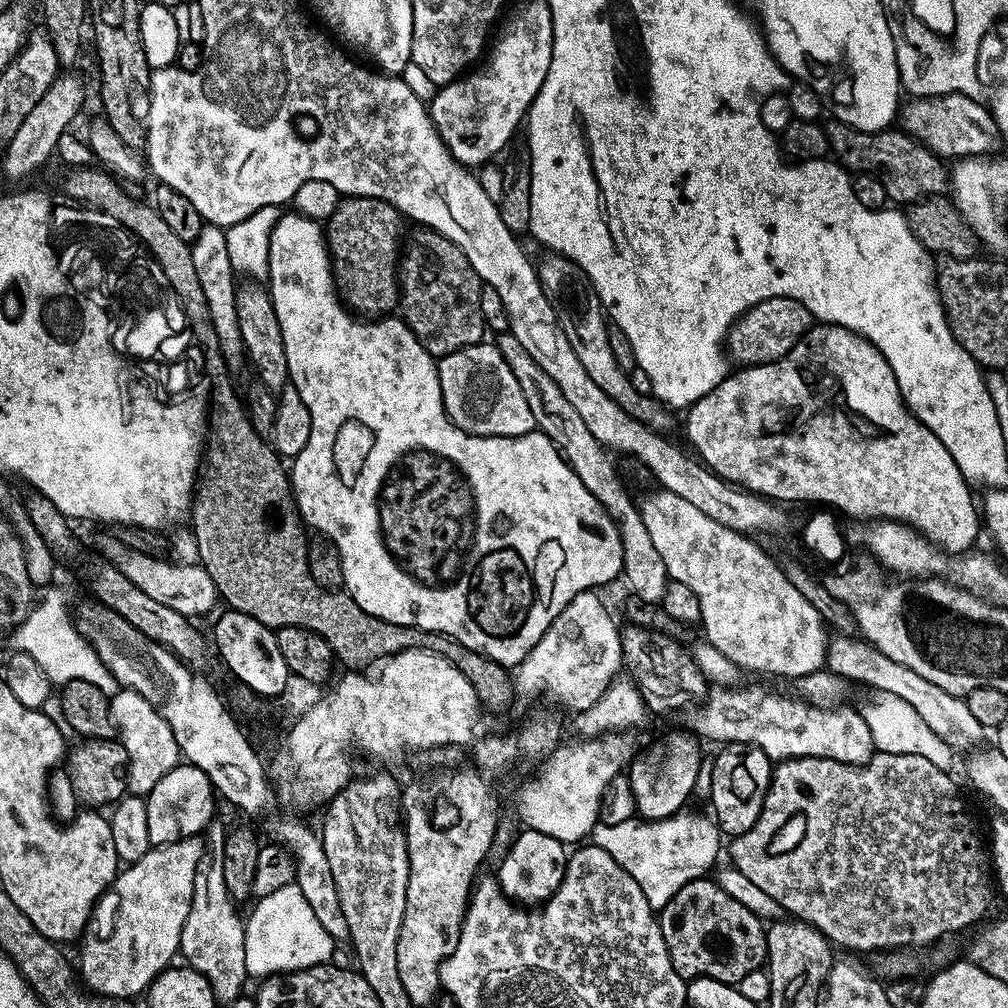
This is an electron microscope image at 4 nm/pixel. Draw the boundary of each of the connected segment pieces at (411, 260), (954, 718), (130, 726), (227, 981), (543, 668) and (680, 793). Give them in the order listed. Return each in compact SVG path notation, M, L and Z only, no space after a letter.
M420 226L415 230L412 237L407 237L406 251L398 260L398 308L404 311L404 323L434 358L481 343L486 329L480 301L480 275L454 242L431 228Z
M836 634L829 639L826 668L827 671L853 685L865 684L866 687L872 688L873 693L894 694L902 698L902 702L910 702L910 706L918 710L918 715L926 722L926 726L930 726L930 730L934 730L934 734L938 734L938 738L942 738L942 742L946 742L954 750L972 747L975 749L980 746L975 744L982 743L986 736L986 730L974 719L974 714L970 714L967 699L946 694L942 686L934 686L934 682L926 682L922 674L914 674L914 670L902 666L902 662L894 662L894 658L886 658L886 654L879 652L874 645L855 635Z
M120 690L111 697L112 722L118 729L119 743L123 744L128 755L128 786L127 791L134 796L147 797L154 786L170 769L181 763L180 747L174 738L174 730L158 714L158 710L142 694Z
M220 818L213 819L206 829L206 843L201 861L198 862L198 870L194 878L194 894L190 914L186 918L186 926L182 926L182 938L180 939L181 957L185 956L187 967L198 970L210 982L217 1001L221 1005L231 1005L232 1001L241 999L244 988L244 980L249 979L245 961L244 929L245 921L236 913L237 901L232 899L230 890L226 890L226 877L222 875L222 854L224 853L224 838L226 824Z
M589 590L573 598L566 610L562 610L562 614L553 619L552 625L545 630L544 637L530 650L527 658L515 665L514 692L519 699L520 696L524 700L549 696L552 700L560 699L569 708L569 713L584 712L594 706L594 702L598 702L598 698L606 694L612 681L621 675L620 664L622 668L625 663L624 651L620 645L621 629L616 628L607 606L596 595L595 591Z
M668 734L631 761L633 764L628 771L628 779L634 796L635 811L641 819L664 819L687 805L685 802L693 792L700 774L702 756L696 744L697 739L686 734Z

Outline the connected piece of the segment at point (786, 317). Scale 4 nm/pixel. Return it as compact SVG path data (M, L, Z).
M770 298L760 302L749 312L744 312L728 330L726 352L737 365L773 364L803 340L805 334L814 326L814 318L802 302L794 298Z

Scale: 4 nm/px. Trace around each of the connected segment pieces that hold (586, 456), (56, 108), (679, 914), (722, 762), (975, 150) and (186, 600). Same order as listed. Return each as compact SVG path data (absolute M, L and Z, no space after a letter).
M510 330L499 333L494 343L502 358L506 358L506 366L514 370L514 378L518 378L518 386L522 386L522 394L526 394L526 403L534 413L537 429L552 439L553 444L560 449L561 456L574 470L574 474L582 478L582 486L586 486L586 490L590 490L590 494L594 494L594 498L602 502L602 506L618 526L618 534L622 538L624 563L622 576L623 579L628 579L628 584L632 587L631 595L642 598L642 602L659 605L660 599L666 594L666 586L669 582L666 562L662 562L658 550L654 550L654 542L650 542L650 534L642 522L639 507L634 500L632 504L631 498L628 497L613 457L595 440L593 434L590 434L590 430L582 422L581 415L570 406L570 402L566 400L556 382L542 370L541 366L538 366L538 362L526 352L526 346L522 346L522 342L518 342L518 338L514 338Z
M61 74L42 94L42 99L38 101L38 106L30 110L26 122L18 126L18 134L6 145L8 157L4 160L4 172L12 180L24 180L31 172L36 172L48 159L55 157L59 136L69 131L72 119L80 112L80 107L84 104L84 84L72 74Z
M701 878L682 886L658 912L658 919L670 962L679 976L705 976L736 986L746 974L765 967L768 958L765 921L726 894L715 879Z
M725 744L719 749L712 764L711 815L725 837L735 838L746 834L758 814L762 814L764 799L772 781L774 761L760 748L749 744Z
M957 92L909 99L902 108L903 131L941 158L988 156L995 153L992 151L1002 143L1002 137L991 111L985 105L983 108L980 102L977 97Z
M107 534L101 535L97 551L116 569L122 571L122 574L125 574L126 578L130 579L134 586L138 586L144 594L149 595L151 599L156 599L170 610L177 610L178 614L197 618L196 616L208 613L215 604L219 603L219 592L214 580L199 563L172 564L166 562L167 559L163 557L150 556L138 550L132 550L124 546L120 540Z

